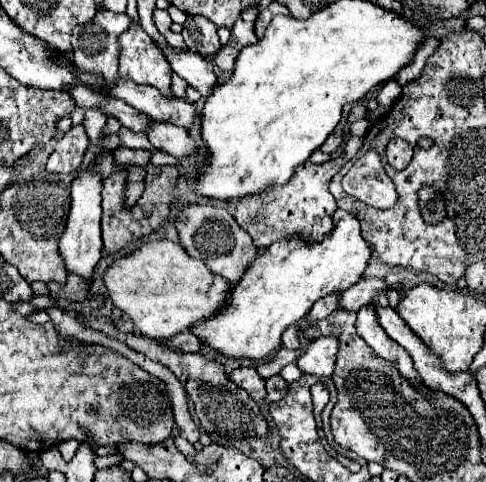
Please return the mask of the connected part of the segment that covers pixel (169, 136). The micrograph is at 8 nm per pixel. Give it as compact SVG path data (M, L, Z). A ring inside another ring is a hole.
M153 122L147 130L147 138L153 148L171 154L177 160L185 160L197 152L195 140L189 136L187 130L167 122Z

